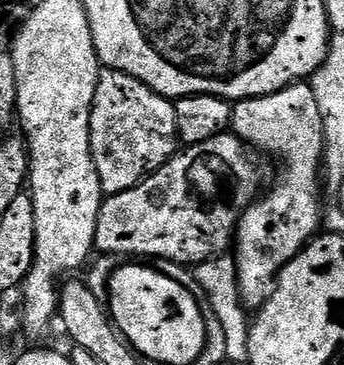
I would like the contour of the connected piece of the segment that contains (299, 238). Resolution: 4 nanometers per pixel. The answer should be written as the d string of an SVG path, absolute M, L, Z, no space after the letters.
M296 83L264 97L246 97L244 101L234 102L229 129L252 150L283 161L283 170L275 181L276 189L268 188L259 200L253 201L235 229L233 256L239 299L248 310L258 311L271 298L279 272L315 240L324 224L325 205L321 200L321 166L325 161L323 116L310 84Z

